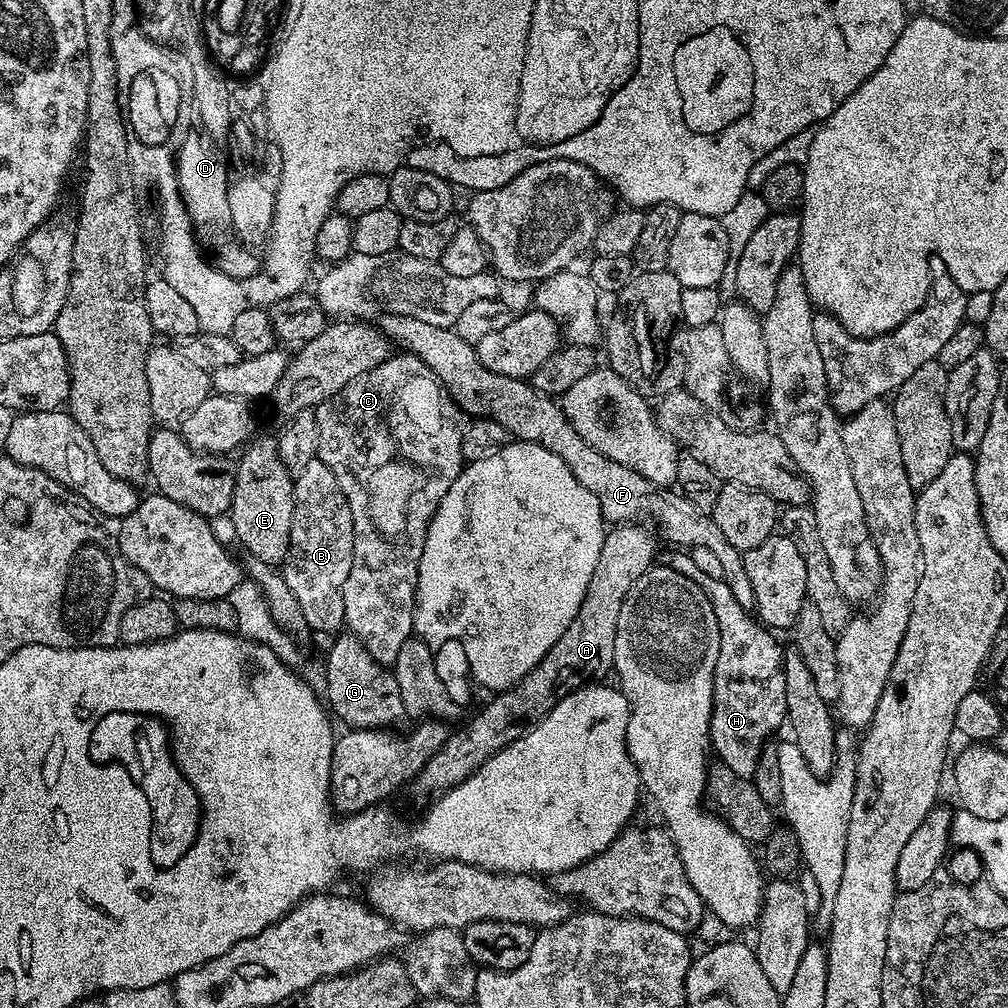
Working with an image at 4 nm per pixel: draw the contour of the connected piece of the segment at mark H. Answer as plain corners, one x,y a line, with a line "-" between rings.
672,550
666,560
667,567
678,570
684,576
693,577
696,585
702,590
702,594
706,594
706,598
710,598
710,606
714,606
714,614
718,618
718,630
720,631
720,649
718,650
718,662
714,666
714,690
712,691
712,717
710,718
710,748
713,753
718,755
719,763
730,766
730,770
734,770
734,774
739,776
747,776
751,778
756,769
756,763
760,757
760,751
765,748
767,736
772,736
780,727
785,727
786,724
786,678
784,677
784,653
782,651
782,644
775,640
773,633
769,631
765,625
761,624
759,619
751,611
744,609
738,604
737,599
734,598
729,586
726,582
718,578
710,578
706,574
702,574
698,570
698,566
694,566
691,555
684,550

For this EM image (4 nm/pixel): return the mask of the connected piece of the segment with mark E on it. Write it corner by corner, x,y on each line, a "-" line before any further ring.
271,435
255,440
239,453
240,464
238,460
234,468
234,498
230,509
232,528
248,556
280,566
290,546
290,522
294,518
294,476
285,470
278,446

